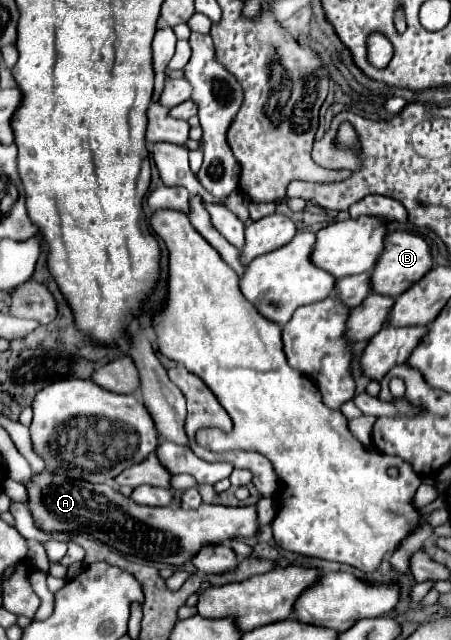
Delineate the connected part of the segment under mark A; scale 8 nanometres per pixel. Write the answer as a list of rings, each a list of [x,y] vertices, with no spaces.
[[[57,473],[35,475],[27,485],[27,491],[29,511],[35,519],[35,527],[41,531],[83,531],[97,541],[115,547],[123,555],[135,555],[175,567],[191,561],[205,545],[229,545],[233,539],[257,535],[261,527],[255,505],[225,507],[201,503],[199,509],[183,509],[179,505],[143,507],[121,495],[111,485],[93,485]]]

